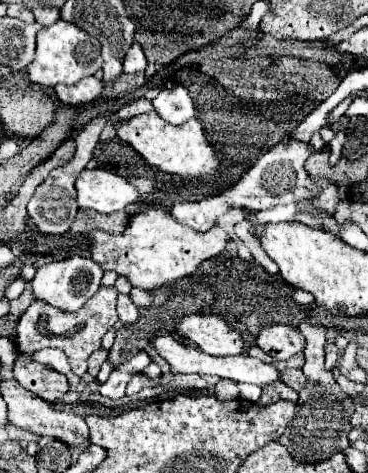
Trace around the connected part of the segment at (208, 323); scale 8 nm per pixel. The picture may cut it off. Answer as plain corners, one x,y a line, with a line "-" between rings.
189,315
175,325
179,335
193,341
209,355
241,355
243,337
239,331
231,329
223,319
213,319
207,315

